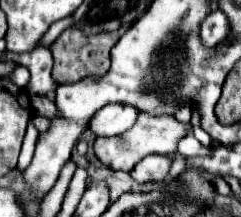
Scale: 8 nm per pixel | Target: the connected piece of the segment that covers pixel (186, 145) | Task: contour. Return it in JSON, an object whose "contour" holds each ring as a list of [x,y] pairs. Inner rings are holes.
{"contour":[[[192,131],[186,135],[186,137],[182,137],[180,141],[178,141],[178,153],[182,153],[184,157],[196,157],[196,155],[208,155],[208,147],[202,147],[200,143],[198,143],[198,139],[192,135]]]}

